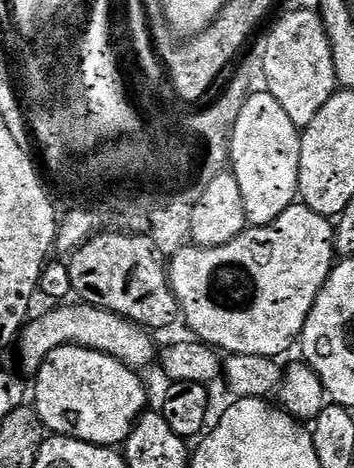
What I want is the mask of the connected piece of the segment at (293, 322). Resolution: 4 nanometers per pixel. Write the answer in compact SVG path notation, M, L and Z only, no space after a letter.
M297 201L292 204L282 217L278 217L270 225L265 227L249 226L234 241L230 241L221 247L197 247L195 245L185 245L176 255L171 256L168 267L168 281L172 284L172 292L176 295L176 300L180 306L182 319L188 322L188 327L193 331L195 338L201 343L207 343L210 347L215 347L221 353L228 355L270 355L280 357L283 351L293 350L294 344L299 340L302 329L306 325L306 317L322 289L326 285L328 274L331 273L334 264L337 262L336 253L336 233L334 223L327 215L314 213L314 209L304 206Z

